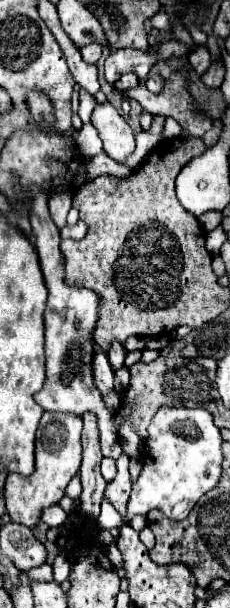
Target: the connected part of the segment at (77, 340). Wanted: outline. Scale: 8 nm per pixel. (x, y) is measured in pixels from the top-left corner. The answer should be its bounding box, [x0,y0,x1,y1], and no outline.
[32,188,122,460]

